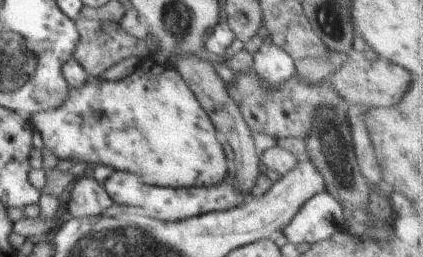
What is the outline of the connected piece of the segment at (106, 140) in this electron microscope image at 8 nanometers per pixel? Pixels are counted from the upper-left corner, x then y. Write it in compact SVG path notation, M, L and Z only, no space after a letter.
M156 63L153 67L144 65L140 69L136 67L132 74L119 81L102 81L102 79L91 77L91 80L86 85L82 85L80 89L70 88L68 99L60 107L32 113L30 122L42 136L45 147L52 151L58 159L70 159L70 161L74 161L74 164L84 163L84 167L112 167L112 169L122 171L122 173L142 173L142 175L150 175L150 171L154 171L154 175L158 173L160 183L176 185L176 187L212 187L216 183L222 183L228 177L231 168L231 163L224 156L223 143L215 125L208 117L207 111L204 111L204 108L196 99L196 95L192 93L192 89L186 83L184 77L180 75L177 67L172 63L161 63L160 65Z

